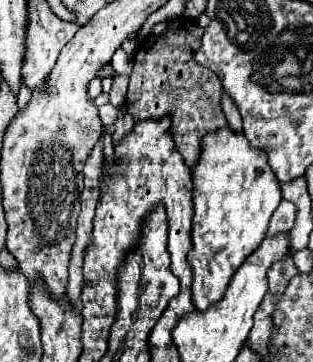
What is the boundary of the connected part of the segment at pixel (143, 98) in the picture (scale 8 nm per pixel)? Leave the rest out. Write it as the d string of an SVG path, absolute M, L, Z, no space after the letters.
M178 17L168 23L168 31L162 35L148 35L134 53L134 69L122 107L134 123L142 119L170 117L172 139L190 171L194 171L196 161L200 159L202 137L228 125L222 111L224 89L218 77L210 69L200 69L192 61L192 47L200 45L202 33L204 29L192 19Z

